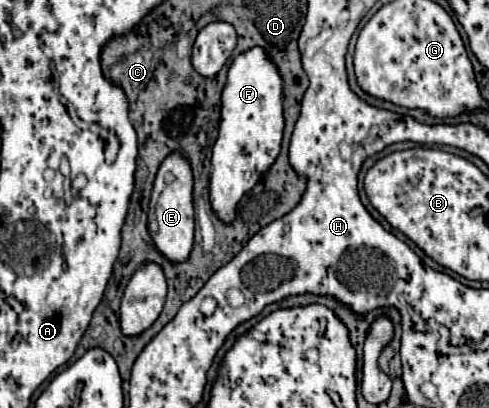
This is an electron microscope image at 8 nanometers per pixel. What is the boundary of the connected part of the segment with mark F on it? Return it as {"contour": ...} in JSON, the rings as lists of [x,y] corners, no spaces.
{"contour":[[[254,47],[232,61],[228,69],[228,81],[222,91],[222,123],[212,153],[214,169],[210,175],[210,203],[224,223],[234,219],[240,197],[250,191],[262,173],[276,161],[280,153],[282,131],[282,77],[264,51]]]}

